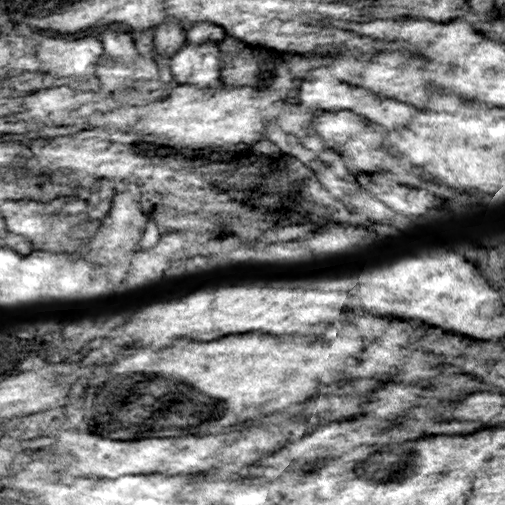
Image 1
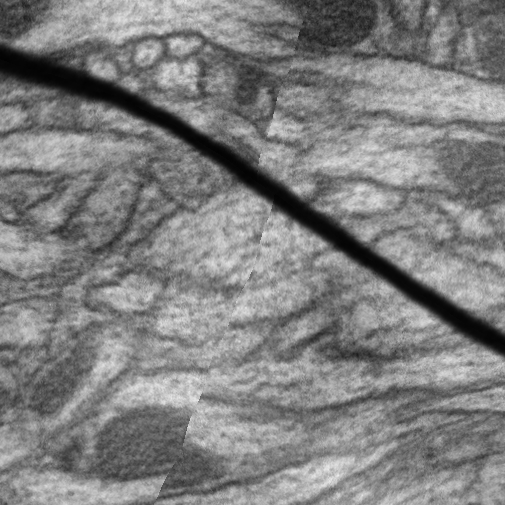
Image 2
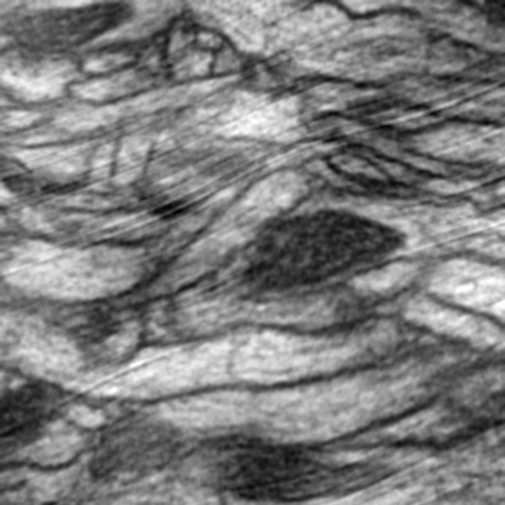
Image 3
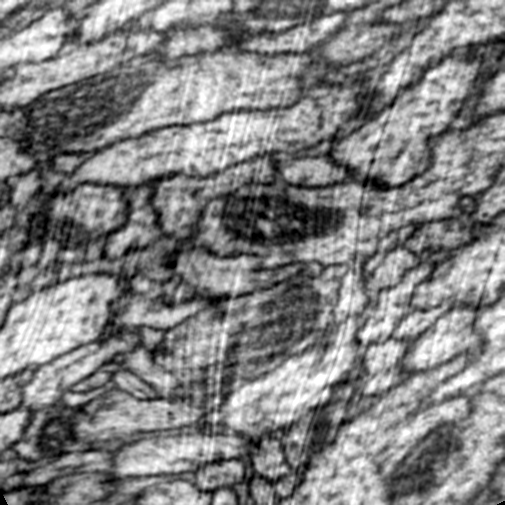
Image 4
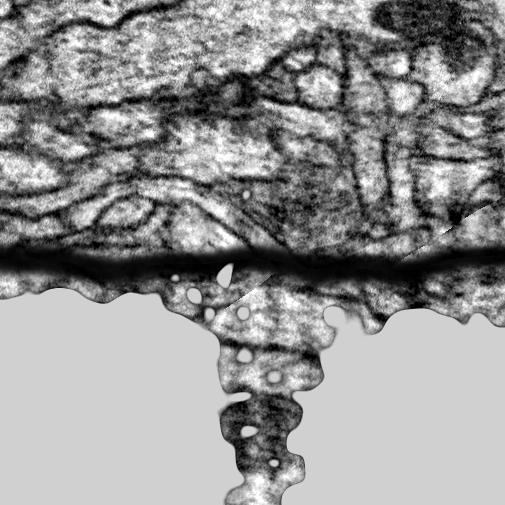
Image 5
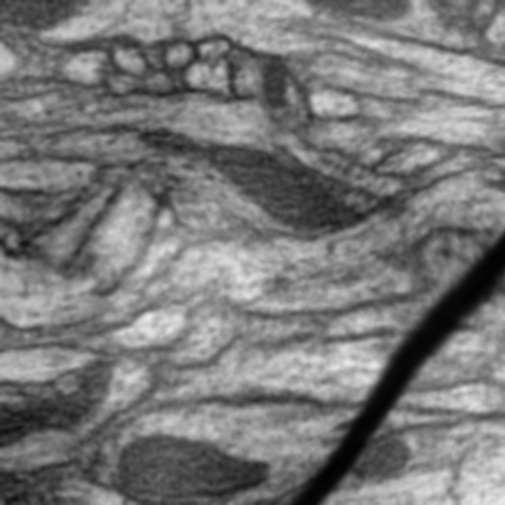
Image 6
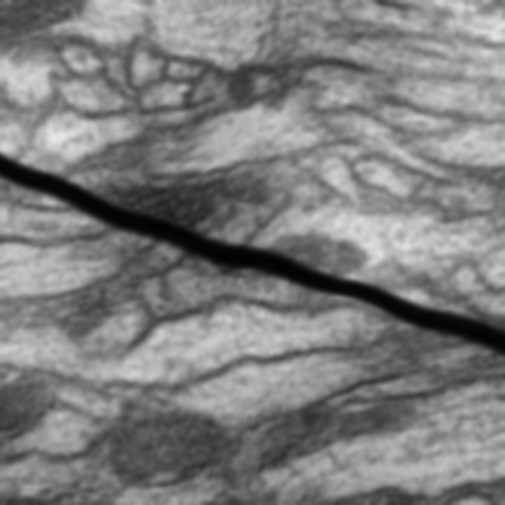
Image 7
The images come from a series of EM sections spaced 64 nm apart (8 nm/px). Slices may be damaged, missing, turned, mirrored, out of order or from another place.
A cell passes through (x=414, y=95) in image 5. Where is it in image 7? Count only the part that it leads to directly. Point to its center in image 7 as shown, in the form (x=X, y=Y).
(x=91, y=97)

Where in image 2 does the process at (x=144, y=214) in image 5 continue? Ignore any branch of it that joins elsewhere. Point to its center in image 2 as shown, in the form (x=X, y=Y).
(x=346, y=197)

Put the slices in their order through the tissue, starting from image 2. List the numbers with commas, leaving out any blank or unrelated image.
2, 6, 1, 4, 7, 3, 5

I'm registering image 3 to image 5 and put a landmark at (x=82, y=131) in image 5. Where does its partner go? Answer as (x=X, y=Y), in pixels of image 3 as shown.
(x=396, y=106)

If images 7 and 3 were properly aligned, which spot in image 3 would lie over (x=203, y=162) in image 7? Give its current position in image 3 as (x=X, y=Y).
(x=226, y=129)

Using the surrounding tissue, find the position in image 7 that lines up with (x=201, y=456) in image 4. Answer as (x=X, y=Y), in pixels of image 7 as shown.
(x=86, y=125)

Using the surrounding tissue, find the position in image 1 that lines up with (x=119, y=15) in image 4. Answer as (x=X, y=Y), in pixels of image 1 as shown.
(x=221, y=487)

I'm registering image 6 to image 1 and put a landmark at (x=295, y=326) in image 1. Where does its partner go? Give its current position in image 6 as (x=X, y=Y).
(x=335, y=389)

